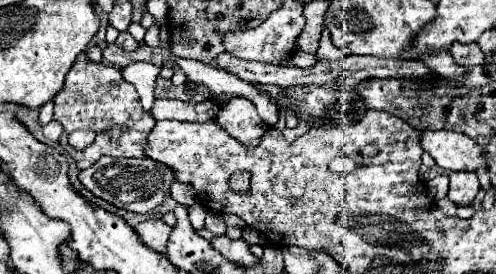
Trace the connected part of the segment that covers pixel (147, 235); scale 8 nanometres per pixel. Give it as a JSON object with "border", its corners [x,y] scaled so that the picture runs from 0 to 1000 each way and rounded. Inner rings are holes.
{"border":[[[310,796],[310,803],[290,803],[274,825],[282,869],[294,883],[294,894],[315,920],[327,920],[331,927],[331,905],[335,905],[335,883],[343,869],[343,847],[347,847],[347,825],[339,825],[331,803],[323,796]]]}

